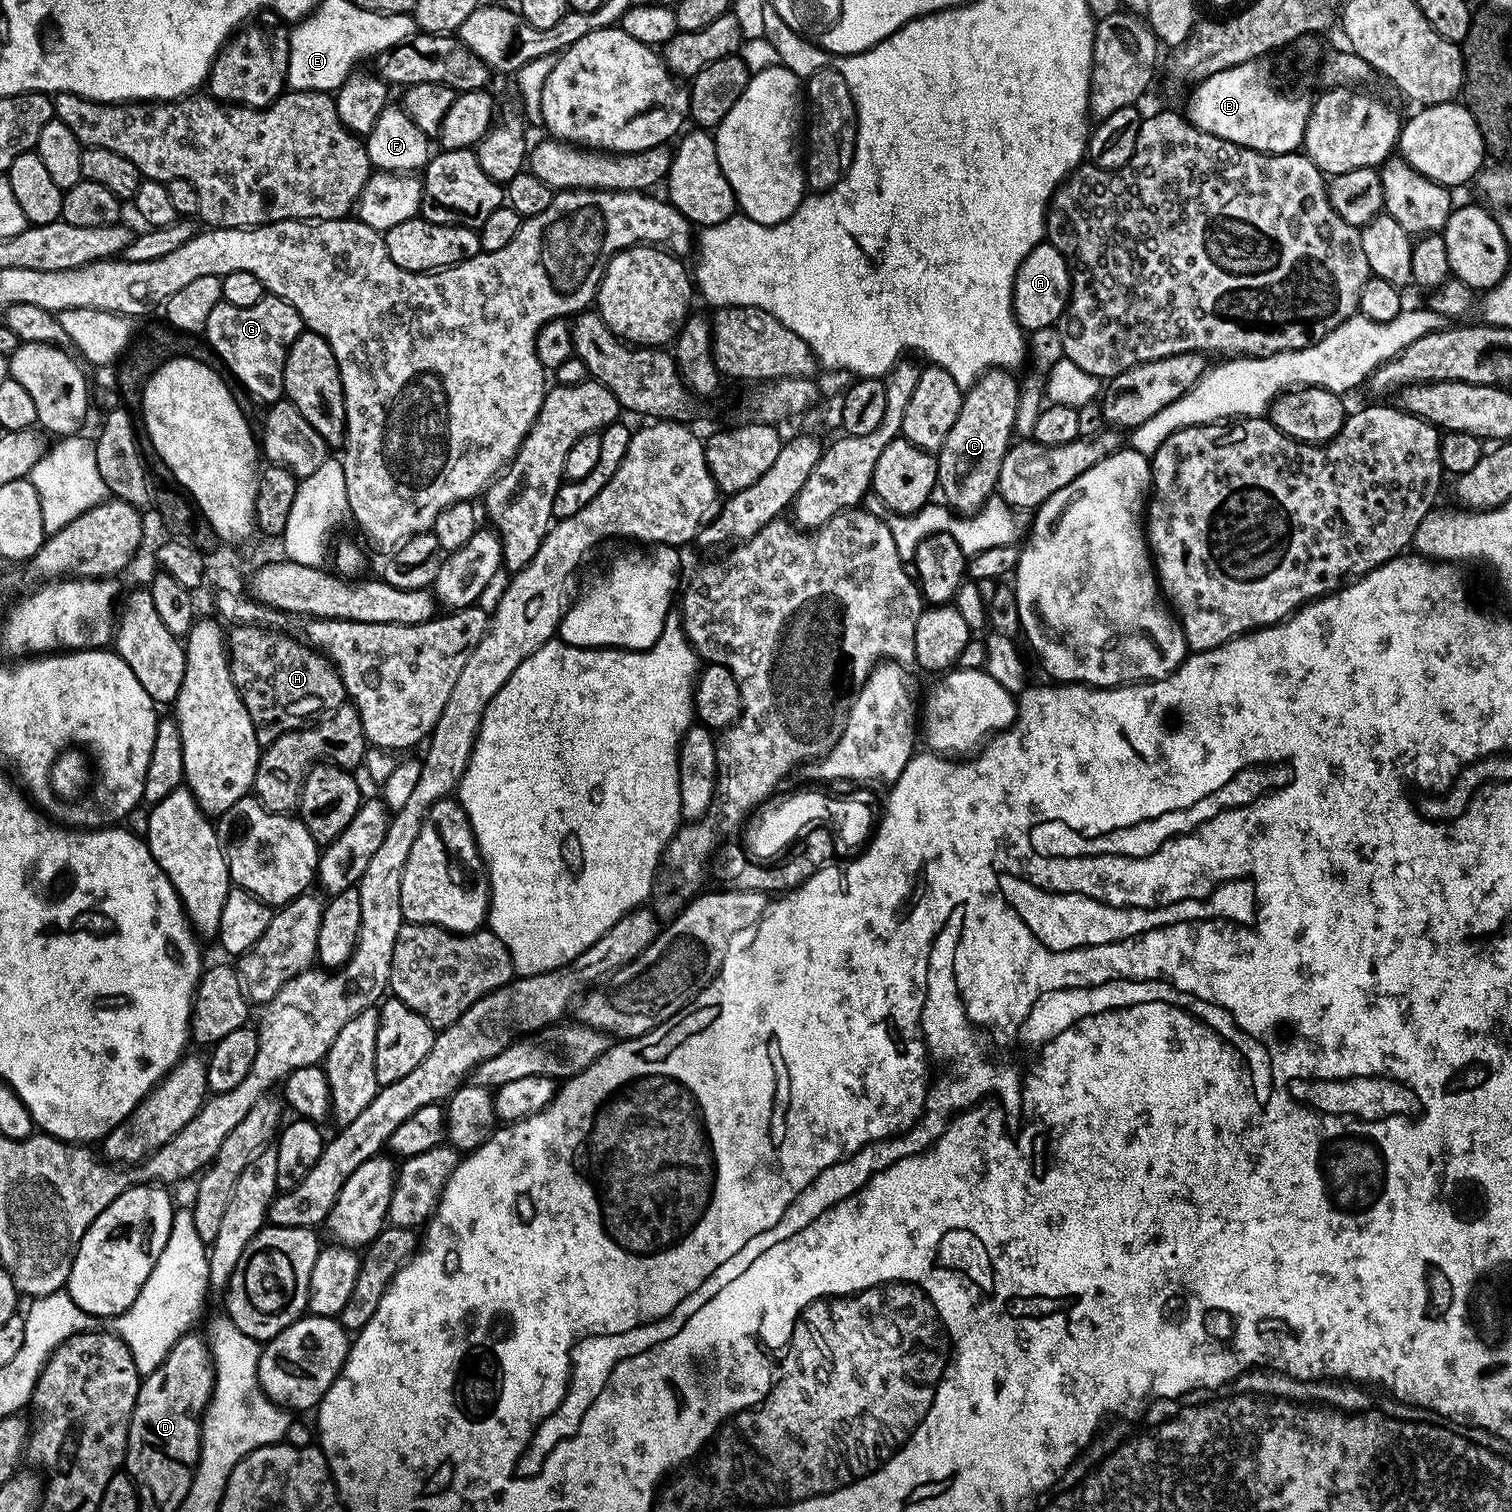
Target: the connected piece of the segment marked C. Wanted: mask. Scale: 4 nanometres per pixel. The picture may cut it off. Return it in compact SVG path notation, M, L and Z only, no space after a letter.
M992 368L977 376L972 387L964 392L962 410L958 410L958 419L950 426L950 434L946 434L936 465L939 495L944 495L943 503L952 512L977 513L996 492L1002 458L1006 458L1014 440L1019 390L1017 377L1011 371Z

